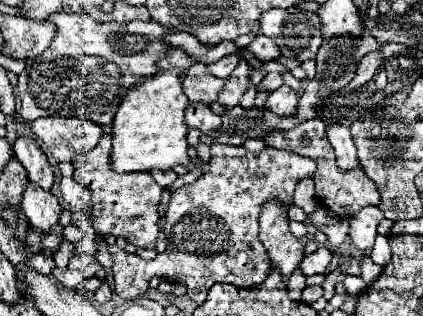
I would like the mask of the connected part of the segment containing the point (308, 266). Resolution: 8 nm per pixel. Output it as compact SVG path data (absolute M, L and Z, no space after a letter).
M321 246L317 248L313 254L305 256L301 260L301 270L305 276L313 276L313 274L325 274L327 266L331 264L333 260L333 252L327 248L327 246Z

